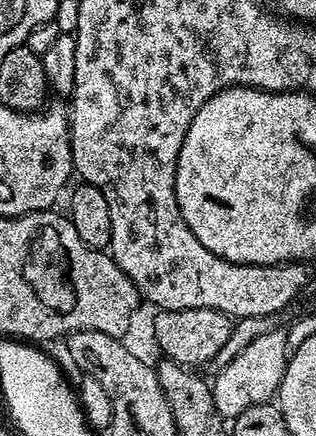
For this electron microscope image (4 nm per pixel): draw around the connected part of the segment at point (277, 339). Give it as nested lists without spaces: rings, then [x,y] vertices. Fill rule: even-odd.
[[[280,328],[271,330],[249,343],[227,367],[221,369],[212,378],[213,398],[215,407],[221,412],[221,416],[232,419],[247,407],[252,405],[264,405],[274,400],[277,388],[281,385],[281,380],[285,374],[285,362],[287,360],[287,337]]]

